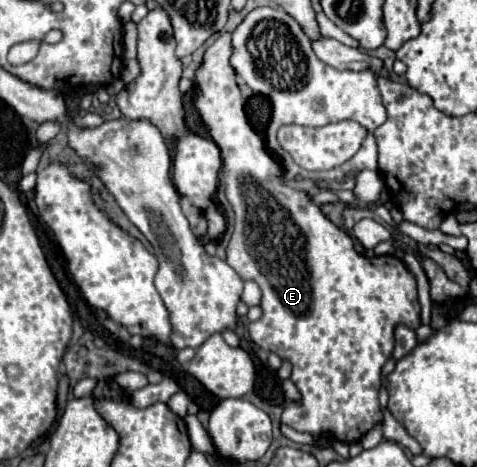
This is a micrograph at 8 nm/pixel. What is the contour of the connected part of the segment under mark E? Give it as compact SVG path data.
M220 34L204 52L196 70L194 108L204 128L222 152L224 196L230 202L236 222L226 246L228 266L246 282L254 280L262 290L262 318L250 322L248 332L256 346L274 352L292 364L292 382L302 394L300 404L290 404L282 422L298 432L320 434L334 432L334 438L350 444L358 442L380 418L380 370L394 348L394 330L398 324L416 330L420 326L420 302L416 278L394 254L364 256L356 252L352 238L334 226L312 200L310 194L286 184L280 162L268 152L264 140L252 130L244 112L244 98L236 84L236 70L230 64L232 34Z

